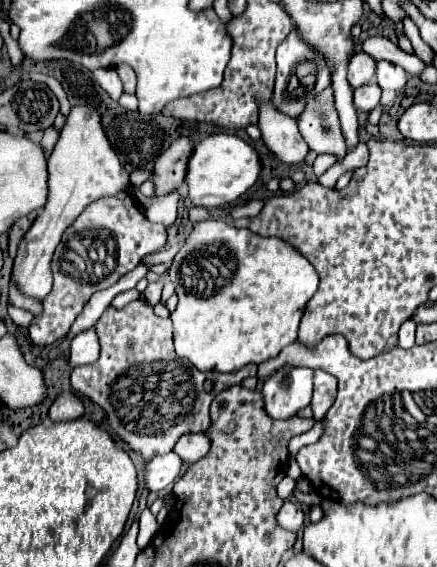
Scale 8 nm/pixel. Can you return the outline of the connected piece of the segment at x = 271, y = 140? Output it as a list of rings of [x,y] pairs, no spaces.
[[[272,102],[260,104],[258,126],[266,146],[278,156],[278,160],[286,164],[302,164],[306,160],[310,148],[306,148],[296,120],[274,110]]]

